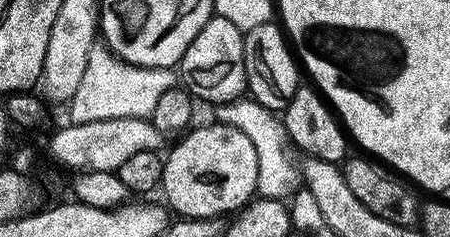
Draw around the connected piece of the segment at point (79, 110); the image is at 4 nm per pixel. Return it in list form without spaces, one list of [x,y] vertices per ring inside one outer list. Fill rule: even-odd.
[[[98,47],[91,51],[91,63],[87,63],[87,75],[71,102],[72,120],[76,124],[99,123],[107,119],[152,118],[159,99],[178,88],[179,77],[172,69],[141,69],[120,61],[108,48]]]

